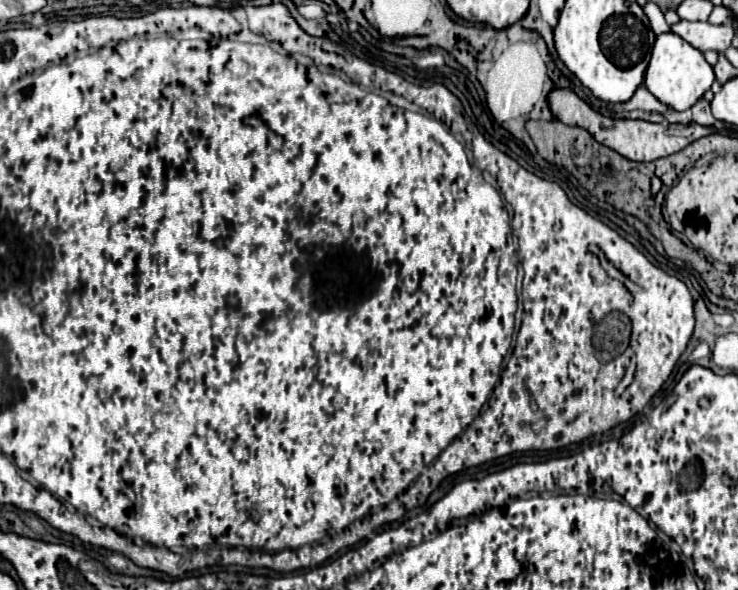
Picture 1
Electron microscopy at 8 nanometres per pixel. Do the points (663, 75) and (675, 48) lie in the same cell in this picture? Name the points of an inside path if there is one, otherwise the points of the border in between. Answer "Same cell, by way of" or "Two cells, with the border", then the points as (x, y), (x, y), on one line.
Same cell, by way of (673, 62)

